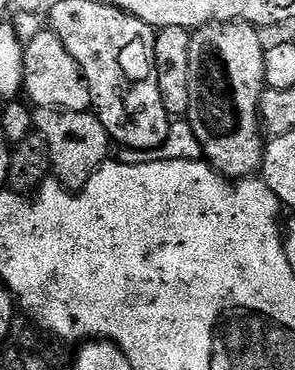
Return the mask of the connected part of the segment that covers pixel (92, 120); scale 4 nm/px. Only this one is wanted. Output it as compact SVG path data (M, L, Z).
M37 108L32 113L33 128L45 144L47 164L52 175L66 188L79 190L95 169L106 163L111 141L103 122L92 111L64 112L58 108Z

